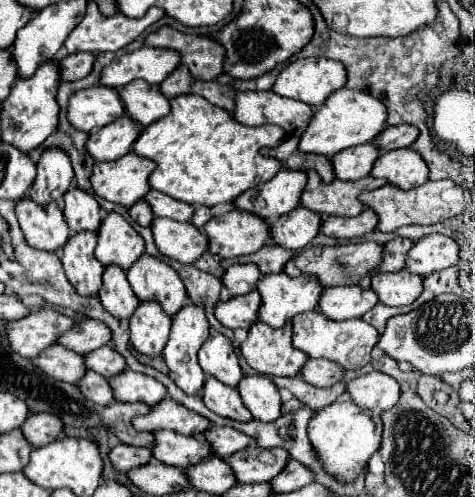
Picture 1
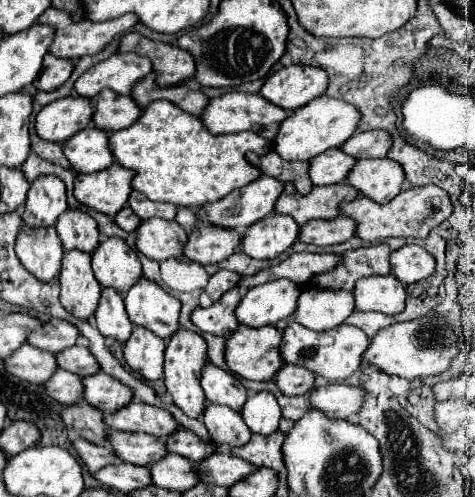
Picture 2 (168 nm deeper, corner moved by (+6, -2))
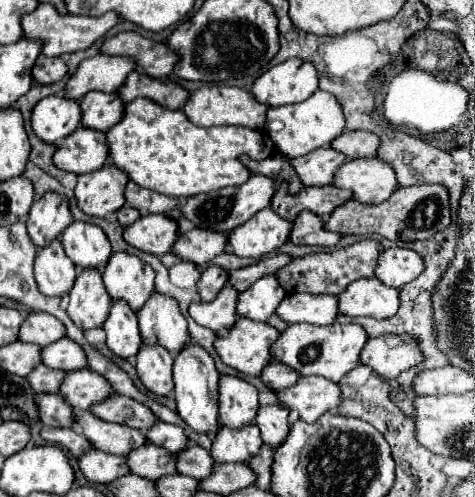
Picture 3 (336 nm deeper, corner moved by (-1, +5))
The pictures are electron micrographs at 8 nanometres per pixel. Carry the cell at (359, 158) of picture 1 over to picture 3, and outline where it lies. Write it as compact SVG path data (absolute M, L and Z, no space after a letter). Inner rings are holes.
M328 146L290 162L304 186L326 186L332 184L332 178L340 168L340 164L344 164L344 160L346 156L342 152Z

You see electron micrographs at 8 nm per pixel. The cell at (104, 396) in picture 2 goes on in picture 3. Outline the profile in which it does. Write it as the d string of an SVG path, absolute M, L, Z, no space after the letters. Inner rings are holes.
M82 368L66 374L60 386L60 394L76 410L90 410L94 404L110 398L114 394L114 388L98 372L92 372L90 368Z

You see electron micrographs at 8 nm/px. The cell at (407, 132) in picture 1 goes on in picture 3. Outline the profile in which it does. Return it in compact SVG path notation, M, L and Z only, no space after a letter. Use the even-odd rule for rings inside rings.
M356 130L340 134L336 140L332 140L332 148L344 152L348 158L370 158L378 154L380 140L372 132Z

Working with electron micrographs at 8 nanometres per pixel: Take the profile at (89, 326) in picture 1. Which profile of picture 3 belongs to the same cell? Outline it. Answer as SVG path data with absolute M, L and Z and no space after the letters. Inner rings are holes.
M32 312L26 316L18 340L48 346L62 336L66 336L66 326L56 316L50 316L46 312Z

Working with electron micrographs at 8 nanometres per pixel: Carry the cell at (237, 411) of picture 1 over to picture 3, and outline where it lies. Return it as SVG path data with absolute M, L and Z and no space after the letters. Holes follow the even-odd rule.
M246 424L242 428L228 428L220 426L210 454L216 462L246 462L260 450L262 438L256 424Z

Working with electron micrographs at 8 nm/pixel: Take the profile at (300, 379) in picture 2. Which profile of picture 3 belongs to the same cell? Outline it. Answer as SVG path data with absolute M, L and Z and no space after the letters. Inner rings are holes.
M272 360L272 362L264 368L264 372L262 372L260 378L264 380L266 386L270 386L270 388L276 390L276 392L280 392L280 390L286 390L286 388L294 386L294 384L302 378L302 374L296 372L294 368L286 366L286 364L282 364L282 362Z

